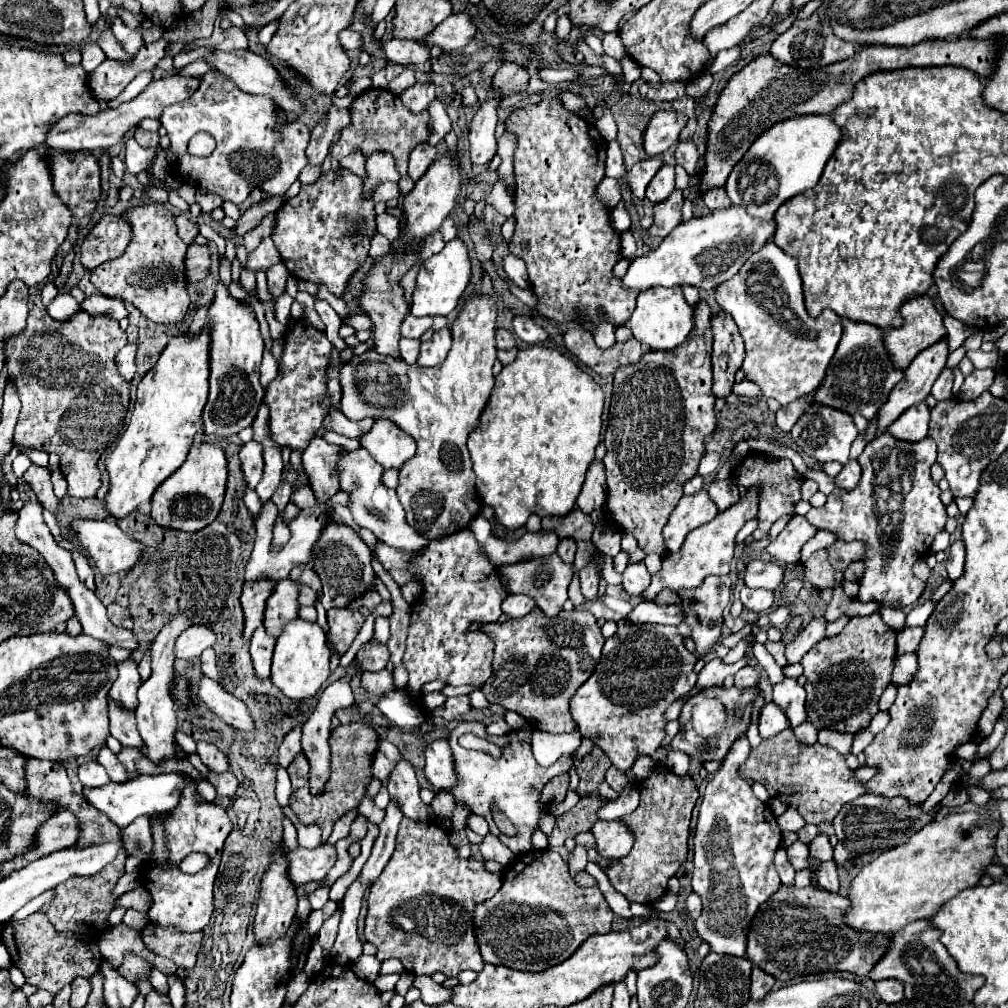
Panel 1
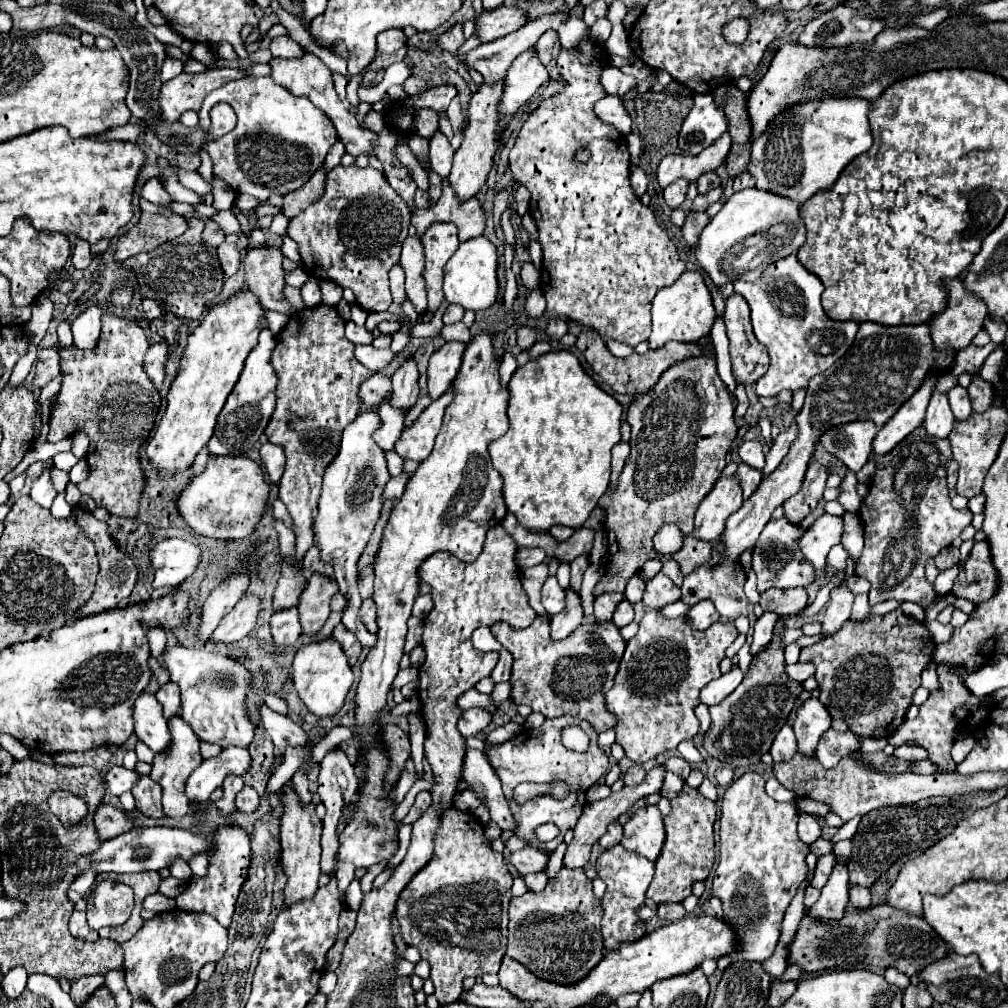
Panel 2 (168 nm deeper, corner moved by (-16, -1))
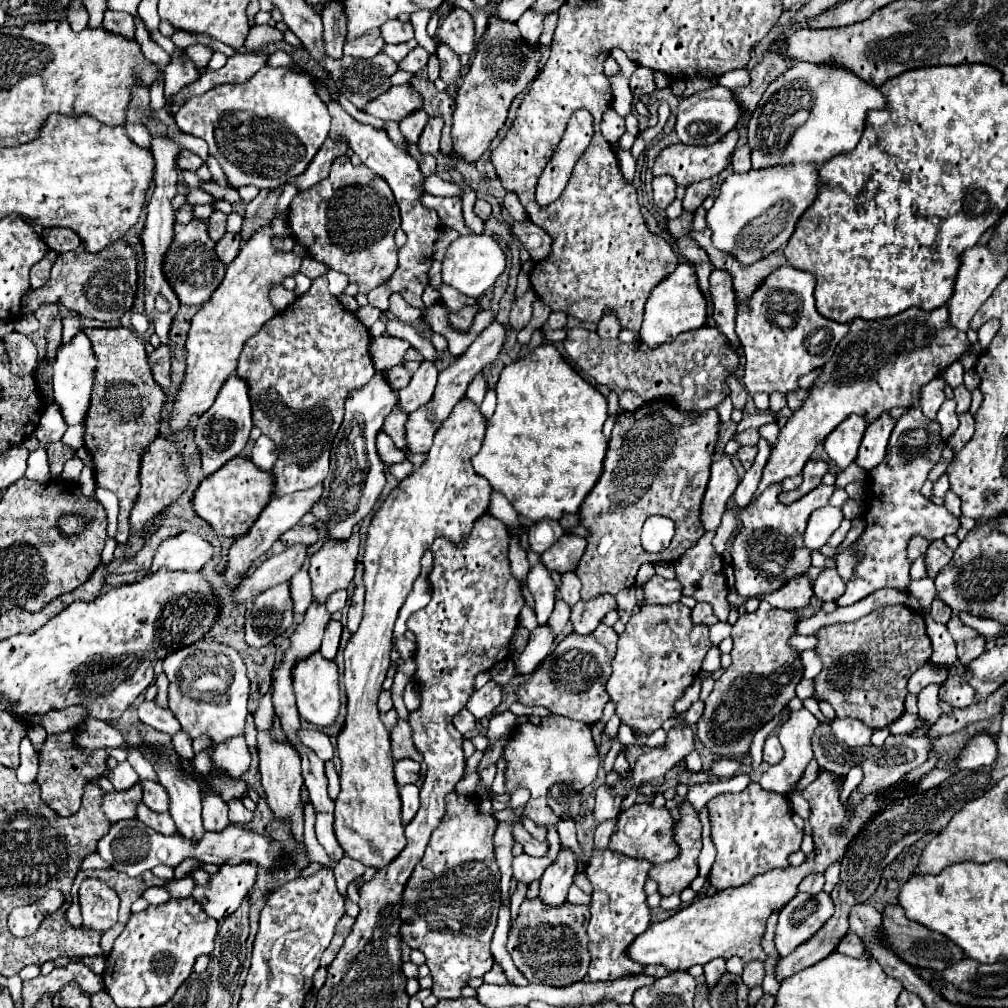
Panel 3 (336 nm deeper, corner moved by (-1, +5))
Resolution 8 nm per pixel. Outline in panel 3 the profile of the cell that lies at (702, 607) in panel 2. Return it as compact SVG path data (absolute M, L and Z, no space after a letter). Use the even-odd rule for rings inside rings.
M699 602L695 608L693 608L693 622L695 624L705 624L705 626L713 626L717 624L717 616L713 612L713 608L709 608L709 604L705 602Z

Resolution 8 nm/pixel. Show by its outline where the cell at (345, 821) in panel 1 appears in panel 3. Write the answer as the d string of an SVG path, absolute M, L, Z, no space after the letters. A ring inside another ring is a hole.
M409 758L399 760L395 764L395 778L397 778L397 784L399 786L415 784L419 780L419 772L421 772L421 764L419 762L413 762Z

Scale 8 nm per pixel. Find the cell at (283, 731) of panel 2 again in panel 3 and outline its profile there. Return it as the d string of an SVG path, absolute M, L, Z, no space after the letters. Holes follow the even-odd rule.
M301 730L301 740L307 748L311 748L321 760L333 760L335 750L327 734L319 730Z

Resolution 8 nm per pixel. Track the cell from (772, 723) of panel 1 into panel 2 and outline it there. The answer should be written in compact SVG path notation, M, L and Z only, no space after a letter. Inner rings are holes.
M784 724L780 728L780 732L776 734L770 754L774 758L774 762L786 762L788 758L792 758L792 754L796 752L796 736L790 724Z

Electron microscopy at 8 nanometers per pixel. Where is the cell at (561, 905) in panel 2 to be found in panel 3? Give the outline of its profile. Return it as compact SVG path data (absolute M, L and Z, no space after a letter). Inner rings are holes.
M539 898L523 900L517 922L511 926L507 950L515 966L529 982L541 982L549 986L571 986L587 976L589 952L587 952L587 922L589 906L563 904L563 908L545 908ZM541 932L561 932L557 936L541 936Z

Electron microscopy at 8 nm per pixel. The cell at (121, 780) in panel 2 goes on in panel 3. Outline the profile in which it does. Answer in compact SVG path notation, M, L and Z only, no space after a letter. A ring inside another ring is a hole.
M121 762L107 772L107 780L113 784L115 790L127 790L139 782L139 776L129 762Z

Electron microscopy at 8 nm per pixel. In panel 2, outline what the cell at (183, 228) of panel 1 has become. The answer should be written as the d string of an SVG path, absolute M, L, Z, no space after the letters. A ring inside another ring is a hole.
M208 220L206 226L204 226L204 230L202 230L202 240L204 240L206 246L214 246L214 248L218 248L218 246L224 242L224 232L218 228L216 222Z

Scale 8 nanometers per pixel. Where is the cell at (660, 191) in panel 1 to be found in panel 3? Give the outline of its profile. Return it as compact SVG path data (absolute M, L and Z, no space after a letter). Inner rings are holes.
M655 176L653 178L653 198L659 208L667 208L675 200L675 180L671 176Z

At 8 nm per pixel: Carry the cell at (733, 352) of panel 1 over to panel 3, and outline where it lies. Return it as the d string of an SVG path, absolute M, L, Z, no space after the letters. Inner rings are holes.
M713 270L709 278L709 294L713 300L713 318L717 328L729 336L731 344L739 348L739 340L735 334L735 292L733 292L733 278L725 270Z

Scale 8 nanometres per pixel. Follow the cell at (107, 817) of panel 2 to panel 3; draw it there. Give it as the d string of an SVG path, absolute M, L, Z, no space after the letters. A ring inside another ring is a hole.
M135 784L133 788L123 792L109 792L105 794L105 800L103 800L103 812L113 824L119 820L133 818L137 812L137 806L141 804L141 796L143 796L141 784Z

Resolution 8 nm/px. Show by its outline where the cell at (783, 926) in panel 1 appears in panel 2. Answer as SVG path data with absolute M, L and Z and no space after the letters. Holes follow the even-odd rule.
M886 904L870 906L864 910L844 912L842 920L820 922L818 918L804 914L796 930L794 942L790 944L788 964L798 966L802 972L812 974L818 970L832 968L858 968L858 966L876 966L876 968L896 968L908 976L920 972L928 962L942 958L948 952L948 944L928 926L924 918L900 914Z

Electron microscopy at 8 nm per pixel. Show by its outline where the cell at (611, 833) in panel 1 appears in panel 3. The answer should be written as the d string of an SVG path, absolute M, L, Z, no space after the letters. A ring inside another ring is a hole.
M635 804L625 812L621 812L615 832L611 834L609 850L633 858L645 858L651 864L669 862L679 856L679 844L675 840L673 830L675 830L675 820L667 808L653 808L651 804Z

